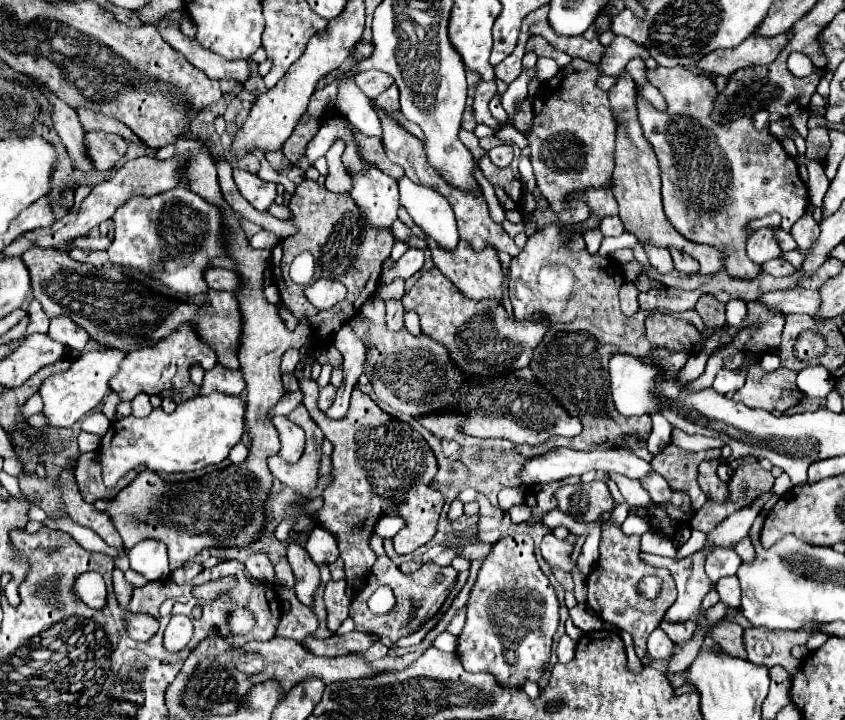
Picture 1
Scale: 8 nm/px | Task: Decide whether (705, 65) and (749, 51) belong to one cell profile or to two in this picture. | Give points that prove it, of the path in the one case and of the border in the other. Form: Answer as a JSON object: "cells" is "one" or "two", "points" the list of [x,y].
{"cells":"one","points":[[727,63]]}

